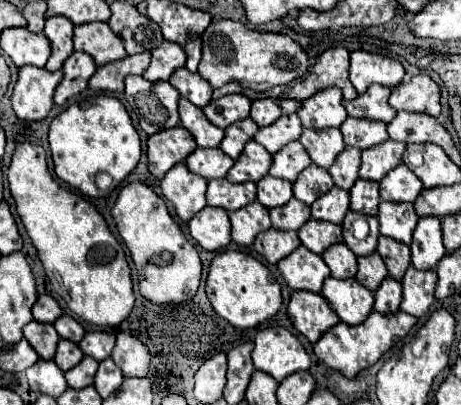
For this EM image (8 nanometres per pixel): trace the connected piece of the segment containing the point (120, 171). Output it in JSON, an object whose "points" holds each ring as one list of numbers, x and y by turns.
{"points":[[108,95,94,97,88,109,82,109,80,105,70,105,66,111,62,111,50,123,48,143,56,175,88,197,104,197,104,193,94,183,96,173,110,173,114,179,112,187,118,187,138,165,142,155,140,137,132,125,126,107,118,99]]}

